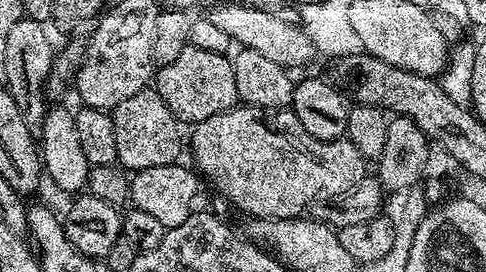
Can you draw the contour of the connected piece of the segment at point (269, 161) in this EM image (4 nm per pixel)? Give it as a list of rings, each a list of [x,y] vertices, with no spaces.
[[[236,104],[232,110],[226,110],[217,116],[209,116],[209,120],[201,120],[200,122],[194,123],[192,130],[195,131],[191,134],[191,142],[189,138],[189,150],[191,146],[191,154],[195,157],[195,163],[193,163],[194,169],[206,181],[208,178],[211,181],[212,191],[216,195],[226,198],[235,210],[244,210],[244,215],[252,218],[297,218],[308,209],[308,206],[304,202],[295,202],[295,146],[291,146],[291,142],[287,142],[287,138],[279,138],[279,130],[263,130],[263,126],[259,126],[258,106]]]

